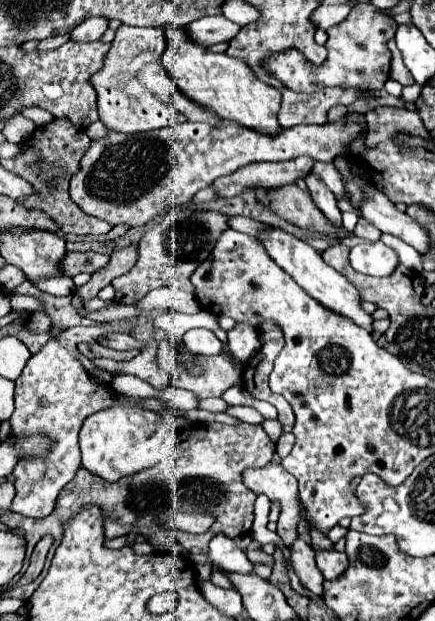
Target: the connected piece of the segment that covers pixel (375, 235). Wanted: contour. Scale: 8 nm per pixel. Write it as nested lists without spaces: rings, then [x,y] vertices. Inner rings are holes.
[[[360,218],[358,224],[356,224],[356,228],[354,228],[354,236],[364,238],[364,240],[370,240],[370,242],[380,240],[380,234],[382,232],[378,228],[374,228],[370,222],[366,222],[364,218]]]

